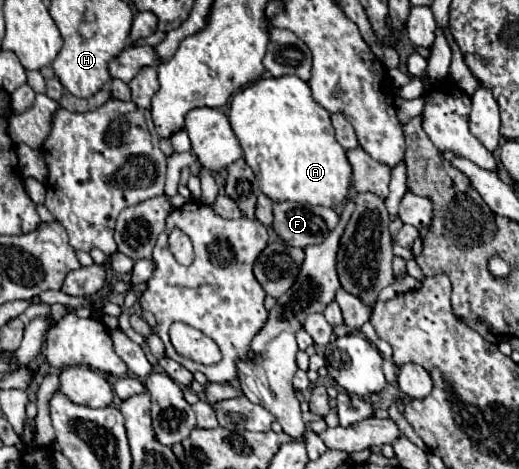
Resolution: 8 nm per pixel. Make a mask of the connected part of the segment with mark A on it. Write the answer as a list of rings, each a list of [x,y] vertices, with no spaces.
[[[296,75],[284,77],[262,77],[238,93],[234,93],[228,113],[232,131],[236,133],[246,163],[254,169],[260,191],[272,201],[306,201],[322,207],[336,207],[344,203],[352,187],[352,165],[348,163],[346,151],[336,141],[336,133],[330,121],[330,113],[312,99],[310,87]]]

